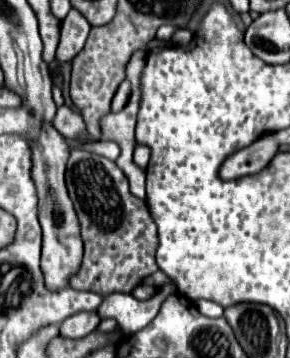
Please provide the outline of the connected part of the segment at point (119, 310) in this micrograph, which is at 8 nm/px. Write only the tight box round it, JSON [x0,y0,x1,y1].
[97,282,177,336]

